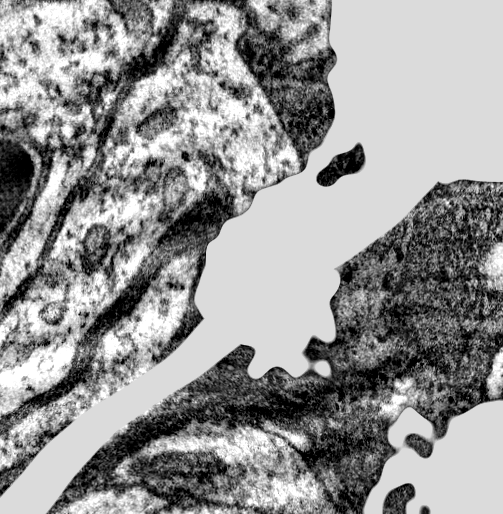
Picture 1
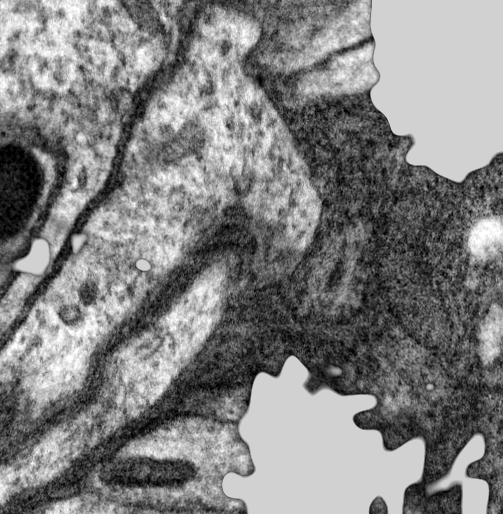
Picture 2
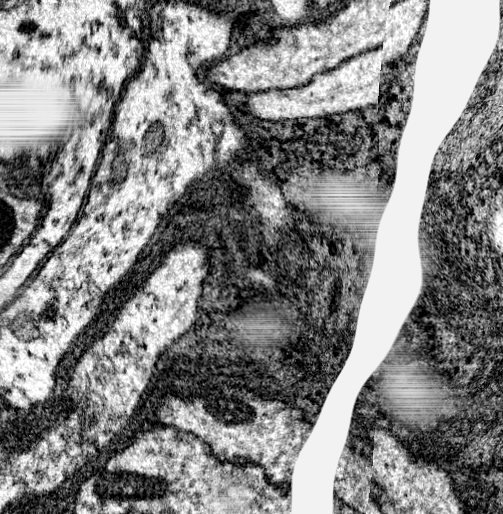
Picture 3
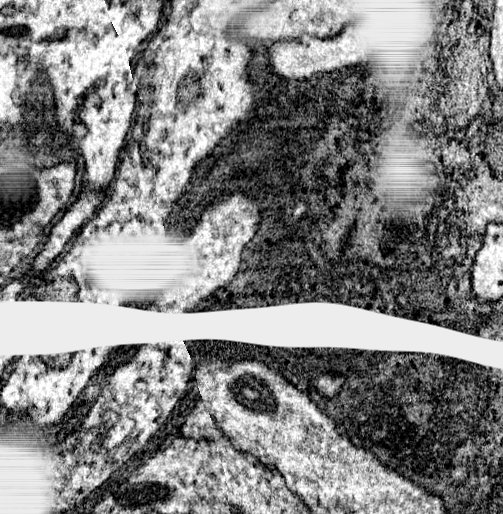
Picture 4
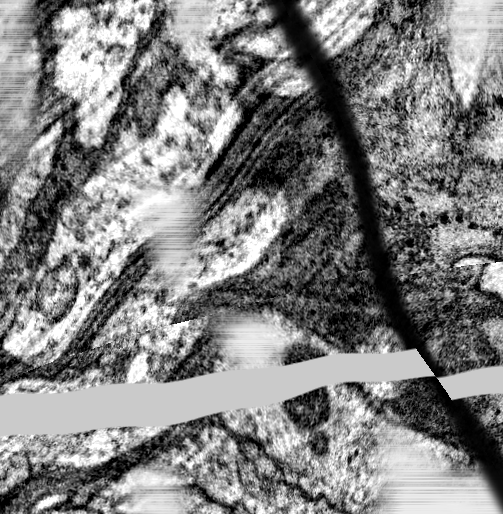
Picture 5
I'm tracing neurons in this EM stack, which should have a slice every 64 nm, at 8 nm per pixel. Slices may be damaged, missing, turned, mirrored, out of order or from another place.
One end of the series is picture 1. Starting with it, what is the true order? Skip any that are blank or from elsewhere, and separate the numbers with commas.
1, 2, 3, 4, 5

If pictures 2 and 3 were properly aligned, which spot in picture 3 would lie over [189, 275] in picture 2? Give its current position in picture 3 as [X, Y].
[147, 277]

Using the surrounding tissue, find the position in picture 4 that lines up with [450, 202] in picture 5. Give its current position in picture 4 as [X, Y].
[478, 155]

